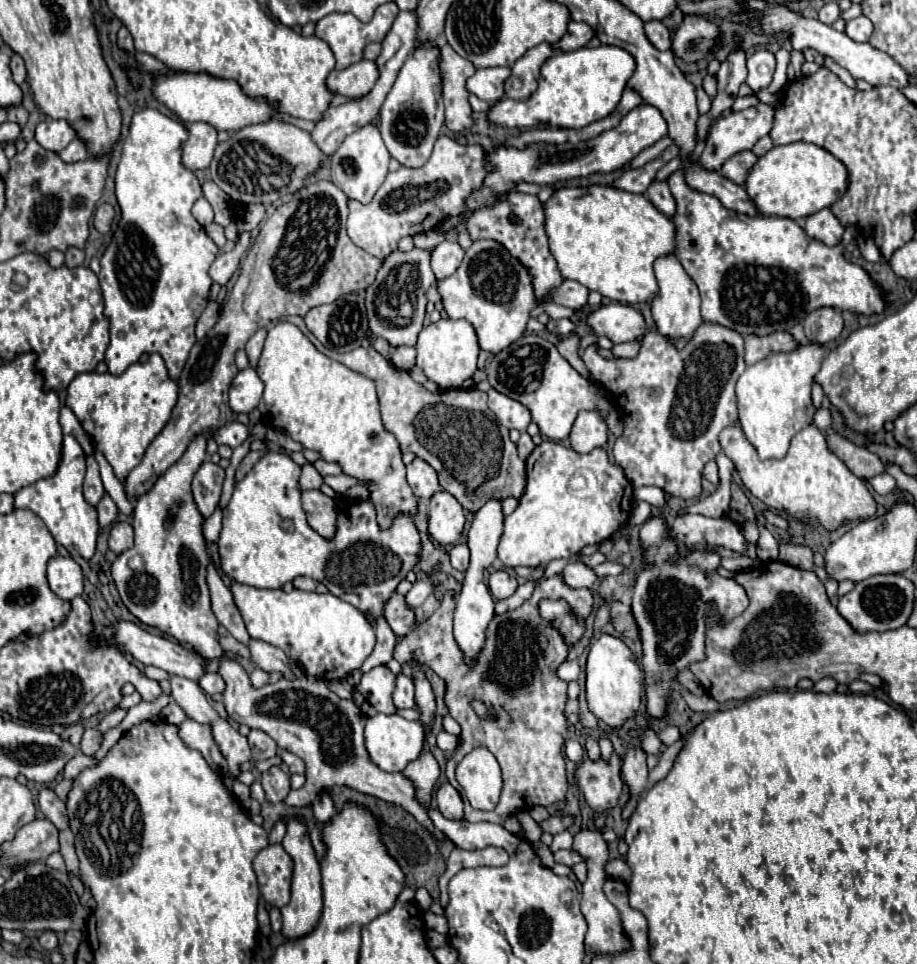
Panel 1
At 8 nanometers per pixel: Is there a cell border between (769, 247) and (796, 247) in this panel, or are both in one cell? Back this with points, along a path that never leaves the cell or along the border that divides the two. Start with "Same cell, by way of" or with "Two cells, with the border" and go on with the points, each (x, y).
Same cell, by way of (782, 247)

